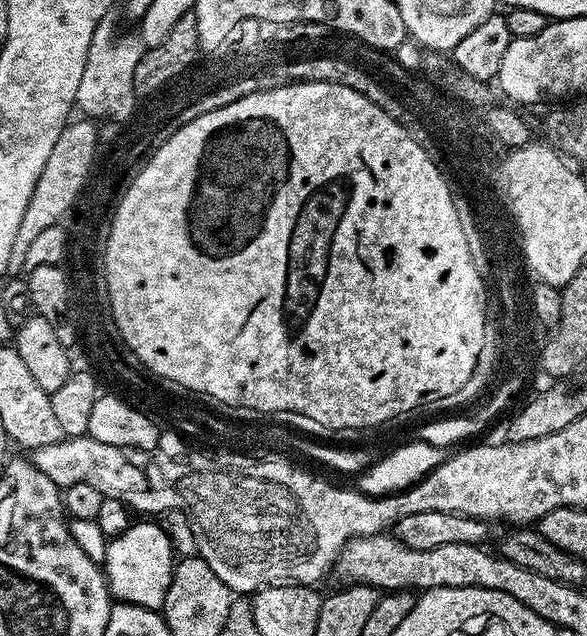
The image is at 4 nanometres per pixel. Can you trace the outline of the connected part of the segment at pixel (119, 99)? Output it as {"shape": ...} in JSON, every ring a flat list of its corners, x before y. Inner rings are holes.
{"shape":[[113,18,101,20,91,38,87,62,83,66,83,78,77,91,76,107,82,108,86,117,97,122,131,119,139,103,137,91,133,89,133,79,142,51,140,35,117,36,117,24]]}

